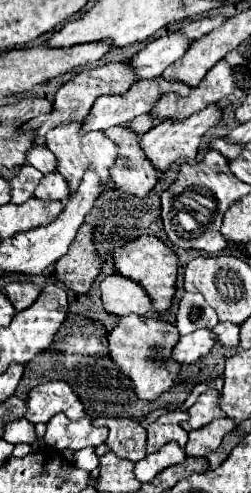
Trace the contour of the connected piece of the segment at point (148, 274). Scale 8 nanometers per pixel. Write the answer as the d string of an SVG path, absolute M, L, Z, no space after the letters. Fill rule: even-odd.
M146 234L146 236L140 236L138 240L132 240L130 244L124 244L122 248L116 248L114 268L118 274L138 282L148 292L152 306L158 314L164 314L170 308L170 300L174 296L174 284L176 284L176 272L178 272L178 256L160 238Z

